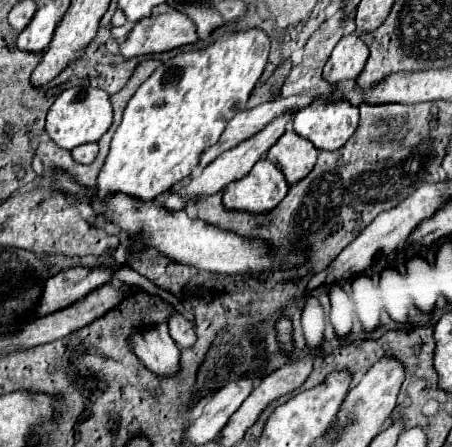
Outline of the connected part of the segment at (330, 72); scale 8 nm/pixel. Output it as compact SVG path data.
M352 32L340 38L336 48L332 50L332 56L324 66L324 78L328 82L354 80L364 68L366 58L368 58L368 46L360 40L356 32Z

